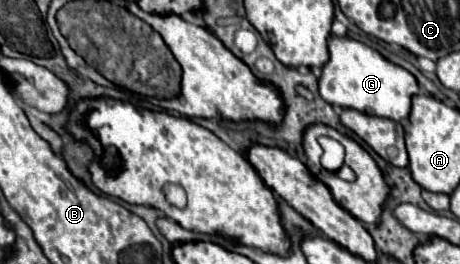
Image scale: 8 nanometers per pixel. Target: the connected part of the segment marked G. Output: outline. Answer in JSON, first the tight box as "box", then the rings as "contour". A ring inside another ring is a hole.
{"box":[319,37,419,121],"contour":[[[349,37],[329,39],[329,61],[319,79],[319,93],[329,105],[355,109],[373,117],[403,121],[411,111],[411,97],[419,91],[415,77],[399,65],[383,59],[375,49]]]}

